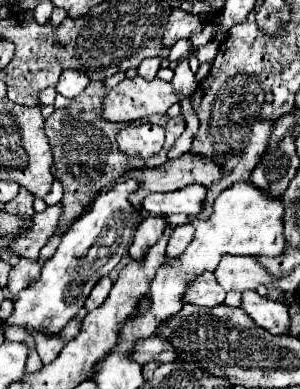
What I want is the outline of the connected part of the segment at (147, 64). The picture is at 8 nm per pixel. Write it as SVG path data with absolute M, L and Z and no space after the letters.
M158 56L144 60L144 62L138 66L138 76L144 78L144 80L154 80L154 78L156 78L156 72L158 72L158 68L160 68L160 64L162 64L162 60L164 60L164 58L158 58Z

